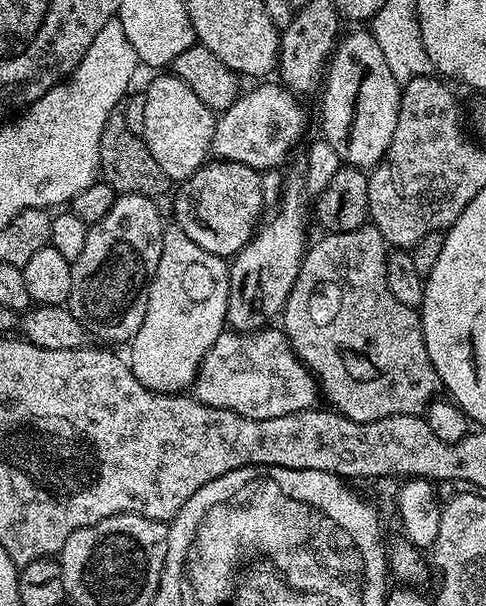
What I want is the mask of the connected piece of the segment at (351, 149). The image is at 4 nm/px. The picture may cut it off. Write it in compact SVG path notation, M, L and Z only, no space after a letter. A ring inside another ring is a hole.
M371 31L352 32L341 35L338 43L326 65L326 75L322 81L322 93L324 92L324 101L320 104L320 128L322 131L322 139L330 142L330 146L334 146L334 150L338 154L338 158L349 168L362 168L371 170L375 168L376 163L384 157L386 150L390 146L390 138L394 138L394 126L398 126L398 110L400 109L400 94L402 85L394 78L394 74L390 74L390 66L386 66L386 58L382 55L382 46L378 46L378 42L372 37Z

